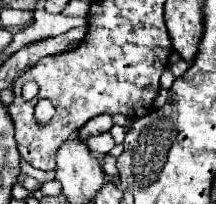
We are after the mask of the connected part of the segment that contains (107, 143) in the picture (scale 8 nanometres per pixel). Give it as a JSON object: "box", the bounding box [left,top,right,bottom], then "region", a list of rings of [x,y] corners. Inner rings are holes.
{"box":[86,133,116,155],"region":[[[102,133],[102,135],[94,135],[94,137],[90,137],[90,139],[86,141],[86,145],[88,145],[88,149],[90,149],[92,153],[106,155],[116,143],[114,143],[114,139],[112,139],[110,133]]]}

